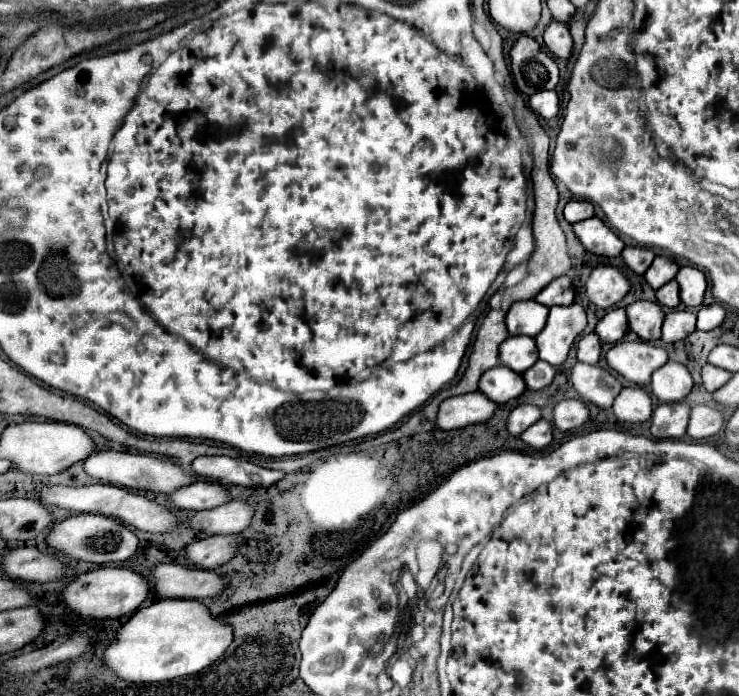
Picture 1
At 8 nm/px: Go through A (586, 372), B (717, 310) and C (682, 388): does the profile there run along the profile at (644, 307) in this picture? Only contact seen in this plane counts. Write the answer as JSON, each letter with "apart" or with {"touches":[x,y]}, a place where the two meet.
{"A":"apart","B":"apart","C":"apart"}

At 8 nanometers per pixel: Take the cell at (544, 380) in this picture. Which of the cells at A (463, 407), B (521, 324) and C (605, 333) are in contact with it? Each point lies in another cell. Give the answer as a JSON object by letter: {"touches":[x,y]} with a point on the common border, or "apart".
{"A":"apart","B":"apart","C":"apart"}

